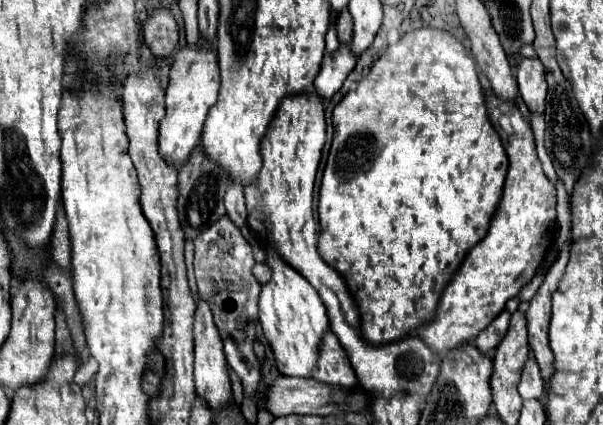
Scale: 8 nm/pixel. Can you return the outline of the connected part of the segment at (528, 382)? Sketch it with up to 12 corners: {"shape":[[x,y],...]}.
{"shape":[[531,355],[523,367],[519,395],[541,399],[545,385]]}

